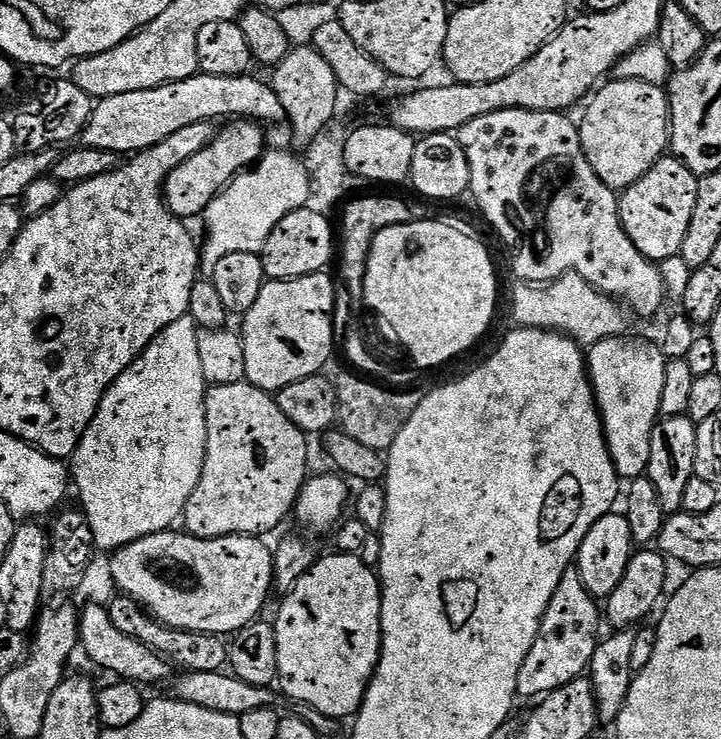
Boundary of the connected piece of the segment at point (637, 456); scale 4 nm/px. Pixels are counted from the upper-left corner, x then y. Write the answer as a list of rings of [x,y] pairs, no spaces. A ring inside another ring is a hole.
[[[632,335],[607,336],[602,342],[591,345],[586,352],[588,379],[592,381],[592,395],[604,421],[608,453],[612,456],[617,476],[625,481],[647,473],[650,438],[660,416],[662,386],[666,382],[668,365],[659,343],[651,344]]]

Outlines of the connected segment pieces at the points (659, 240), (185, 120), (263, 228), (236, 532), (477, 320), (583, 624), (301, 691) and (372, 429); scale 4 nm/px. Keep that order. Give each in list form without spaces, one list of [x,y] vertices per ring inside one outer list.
[[[663,156],[619,197],[620,217],[627,236],[643,259],[663,262],[679,255],[698,200],[699,177],[679,159]]]
[[[197,74],[150,90],[134,90],[97,99],[92,110],[92,118],[84,130],[83,147],[110,150],[117,154],[135,154],[158,146],[166,138],[170,138],[170,134],[178,134],[178,130],[184,129],[185,126],[194,126],[194,122],[224,122],[229,118],[239,118],[268,125],[283,121],[284,107],[282,102],[278,102],[278,94],[273,90],[271,83],[264,81],[263,84],[254,77],[252,74]]]
[[[265,151],[255,165],[232,179],[232,183],[217,194],[202,217],[208,223],[208,241],[202,244],[202,264],[211,270],[226,254],[260,253],[266,238],[294,210],[305,207],[312,194],[310,168],[288,152]]]
[[[243,382],[234,385],[218,385],[209,387],[204,398],[204,409],[206,410],[206,426],[208,427],[208,441],[206,442],[206,454],[204,455],[204,469],[198,478],[198,486],[190,494],[188,504],[184,508],[182,517],[183,527],[187,535],[197,536],[203,540],[213,540],[223,536],[255,536],[259,537],[260,532],[272,532],[284,519],[289,519],[290,513],[295,509],[296,500],[300,497],[300,491],[304,488],[305,480],[309,479],[308,472],[308,440],[309,437],[290,418],[286,418],[283,408],[269,393],[260,388],[255,388],[253,384]]]
[[[413,218],[408,224],[382,230],[374,238],[366,266],[363,303],[373,308],[369,309],[412,357],[417,369],[440,368],[470,351],[487,334],[496,316],[496,268],[487,246],[470,233],[440,220]]]
[[[575,566],[567,568],[562,582],[558,582],[558,590],[554,590],[554,598],[550,598],[550,606],[546,606],[546,614],[540,620],[534,646],[526,662],[522,662],[522,670],[518,670],[517,697],[543,698],[549,692],[581,679],[589,671],[594,650],[602,636],[602,608],[596,604],[599,604],[597,597],[588,593],[579,570]]]
[[[321,555],[315,566],[283,597],[280,613],[274,619],[278,642],[278,688],[300,706],[312,708],[343,721],[343,716],[355,717],[364,705],[364,695],[380,665],[382,637],[380,634],[380,602],[382,585],[377,573],[353,556]]]
[[[348,372],[342,373],[334,380],[340,407],[339,427],[346,434],[350,434],[350,438],[362,442],[362,446],[370,446],[370,450],[381,454],[387,453],[388,448],[394,446],[394,438],[398,438],[402,426],[406,426],[414,410],[418,410],[421,393],[412,392],[416,390],[393,390],[383,383],[373,382],[363,375]]]

